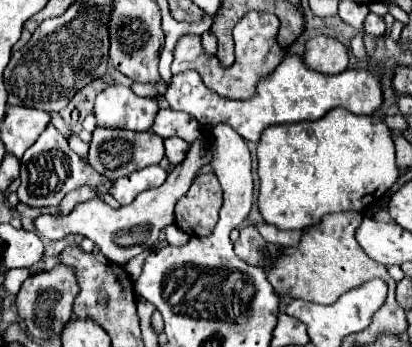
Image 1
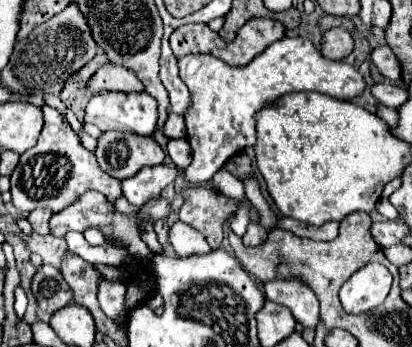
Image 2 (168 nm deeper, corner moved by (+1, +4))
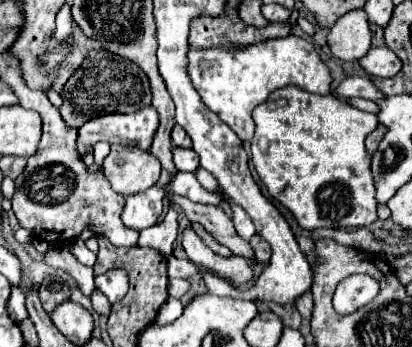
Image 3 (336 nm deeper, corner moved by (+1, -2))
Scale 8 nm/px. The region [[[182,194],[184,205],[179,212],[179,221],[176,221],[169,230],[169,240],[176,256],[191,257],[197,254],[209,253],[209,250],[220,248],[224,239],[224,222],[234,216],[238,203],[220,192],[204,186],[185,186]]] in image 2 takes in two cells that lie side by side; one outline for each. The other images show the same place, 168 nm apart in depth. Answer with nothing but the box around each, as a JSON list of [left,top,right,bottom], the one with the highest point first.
[[179,185,238,250],[169,221,209,257]]

